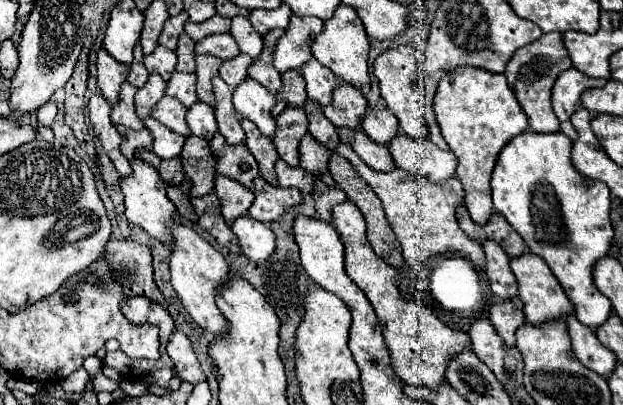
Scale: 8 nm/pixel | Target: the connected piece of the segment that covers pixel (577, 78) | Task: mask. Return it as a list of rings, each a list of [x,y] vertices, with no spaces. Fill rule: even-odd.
[[[569,68],[559,74],[553,86],[553,110],[555,116],[561,122],[561,132],[567,134],[571,140],[577,138],[575,128],[571,126],[569,118],[575,110],[581,108],[581,94],[587,88],[601,88],[605,86],[607,80],[603,78],[591,78],[587,74],[581,74],[577,68]]]

